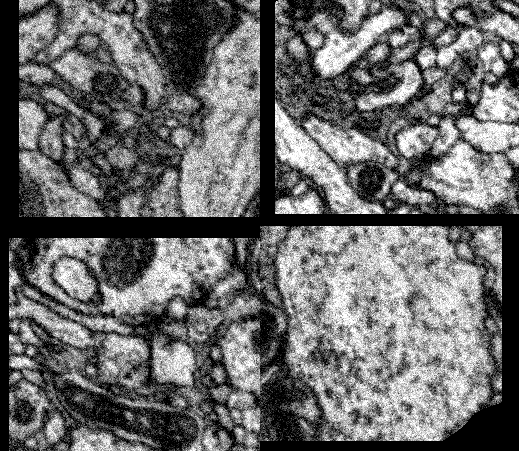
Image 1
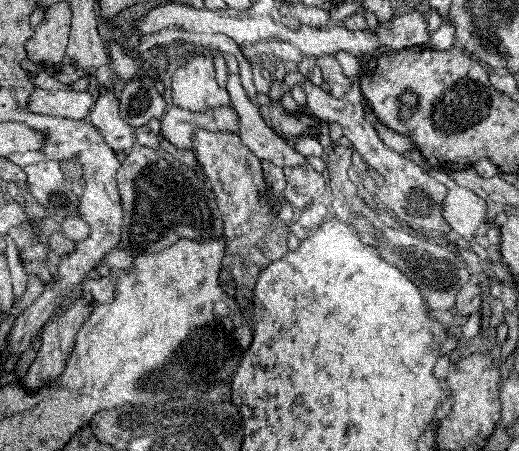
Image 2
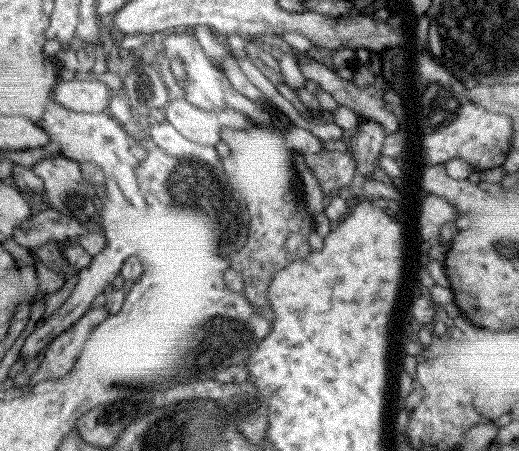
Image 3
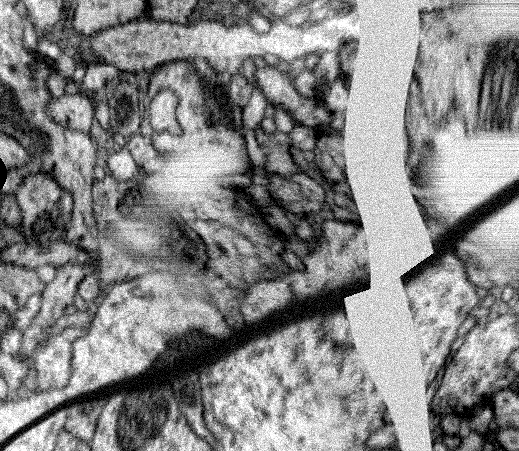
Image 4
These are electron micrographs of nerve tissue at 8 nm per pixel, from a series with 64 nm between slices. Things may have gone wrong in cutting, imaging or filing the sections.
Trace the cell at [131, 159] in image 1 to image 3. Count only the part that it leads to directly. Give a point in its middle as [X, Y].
[49, 282]

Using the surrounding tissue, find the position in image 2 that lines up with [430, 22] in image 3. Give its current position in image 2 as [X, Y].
[458, 11]

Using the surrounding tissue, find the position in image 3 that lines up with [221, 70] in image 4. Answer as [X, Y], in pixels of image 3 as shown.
[230, 36]

